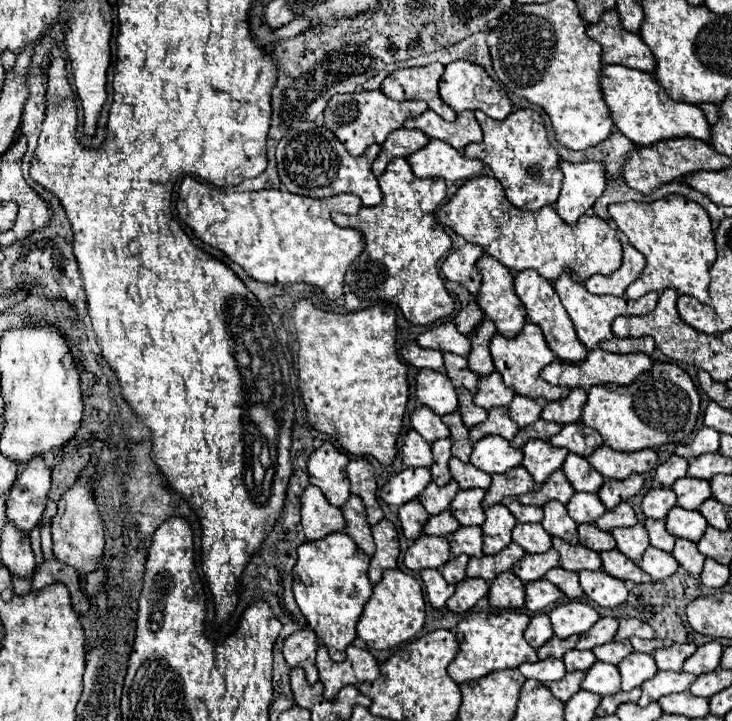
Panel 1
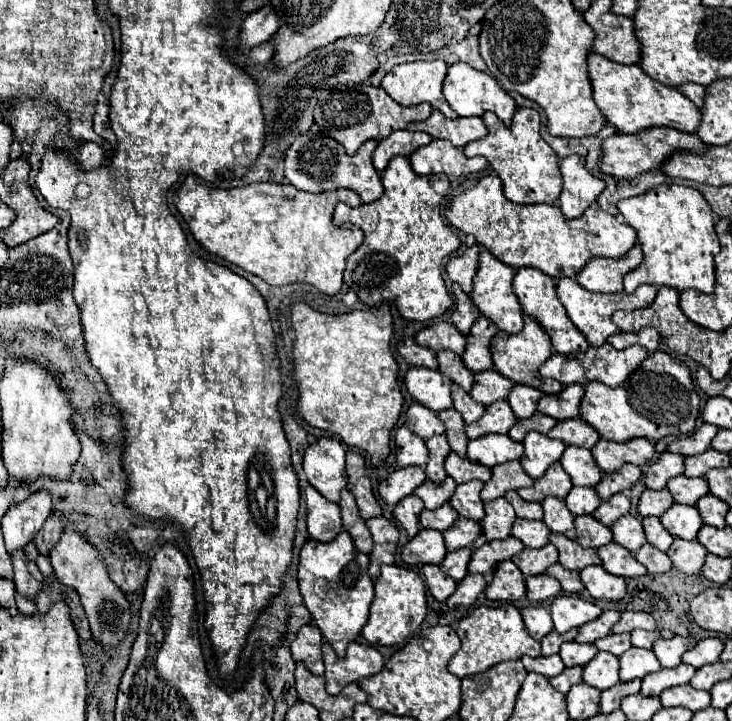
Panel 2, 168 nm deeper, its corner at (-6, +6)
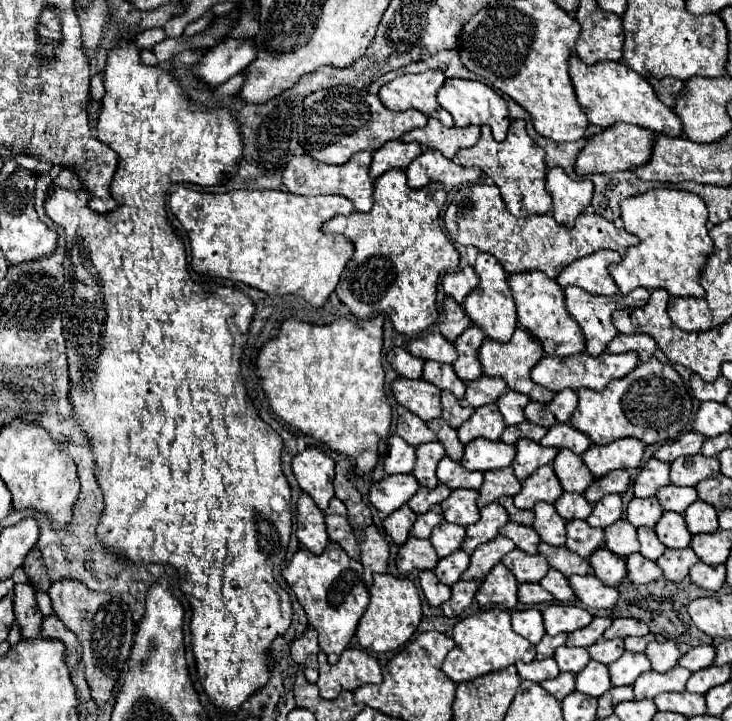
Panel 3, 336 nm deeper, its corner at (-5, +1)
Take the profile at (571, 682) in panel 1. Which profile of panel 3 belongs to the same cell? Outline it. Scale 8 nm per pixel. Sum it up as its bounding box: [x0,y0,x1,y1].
[541,672,575,700]

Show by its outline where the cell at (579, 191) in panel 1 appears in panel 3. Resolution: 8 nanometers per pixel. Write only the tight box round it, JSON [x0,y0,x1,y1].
[547,168,593,228]

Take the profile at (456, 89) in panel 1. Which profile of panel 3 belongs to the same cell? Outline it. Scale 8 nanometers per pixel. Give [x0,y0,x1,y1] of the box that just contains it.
[437,78,511,142]

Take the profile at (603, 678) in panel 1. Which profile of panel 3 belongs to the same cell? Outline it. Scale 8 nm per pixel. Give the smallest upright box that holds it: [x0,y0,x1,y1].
[575,660,611,698]

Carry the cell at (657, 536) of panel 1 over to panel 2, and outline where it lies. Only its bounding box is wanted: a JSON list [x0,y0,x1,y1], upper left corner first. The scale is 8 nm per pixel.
[642,517,674,551]

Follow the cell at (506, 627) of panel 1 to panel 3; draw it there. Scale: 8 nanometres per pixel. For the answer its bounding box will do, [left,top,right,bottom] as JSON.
[443,608,535,684]

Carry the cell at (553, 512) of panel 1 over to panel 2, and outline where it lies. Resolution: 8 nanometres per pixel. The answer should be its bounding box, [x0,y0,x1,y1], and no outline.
[542,497,576,539]

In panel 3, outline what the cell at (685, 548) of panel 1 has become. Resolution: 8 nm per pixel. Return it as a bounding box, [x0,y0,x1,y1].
[657,548,697,582]

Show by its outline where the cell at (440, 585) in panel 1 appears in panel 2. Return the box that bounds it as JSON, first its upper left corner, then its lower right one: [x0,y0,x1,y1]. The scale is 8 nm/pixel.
[422,565,456,601]

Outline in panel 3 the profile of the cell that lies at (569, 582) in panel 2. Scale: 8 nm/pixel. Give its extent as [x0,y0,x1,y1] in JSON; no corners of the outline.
[539,570,577,602]

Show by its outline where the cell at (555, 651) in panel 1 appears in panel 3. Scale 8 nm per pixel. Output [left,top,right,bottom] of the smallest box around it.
[535,634,567,660]

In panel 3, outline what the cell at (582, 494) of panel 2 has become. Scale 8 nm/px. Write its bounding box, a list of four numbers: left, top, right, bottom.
[555,492,591,520]

